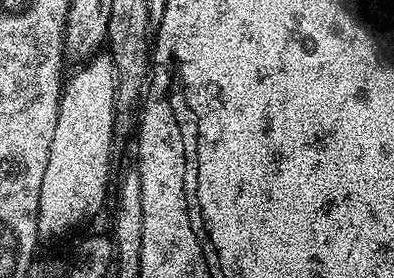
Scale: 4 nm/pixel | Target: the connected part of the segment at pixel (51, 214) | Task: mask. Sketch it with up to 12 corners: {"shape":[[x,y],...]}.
{"shape":[[117,72],[68,75],[37,232],[61,238],[110,193]]}

